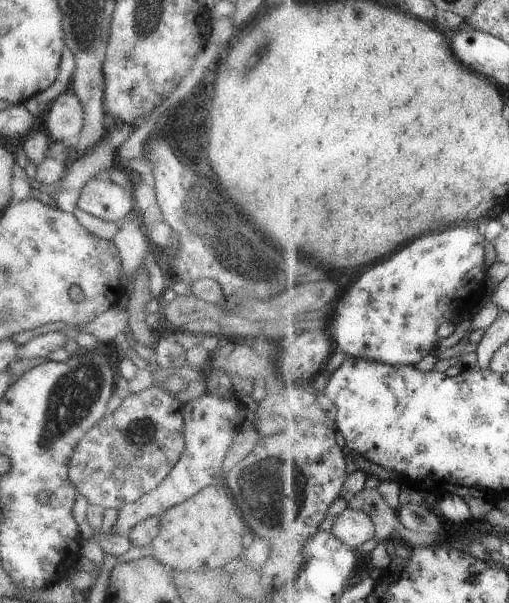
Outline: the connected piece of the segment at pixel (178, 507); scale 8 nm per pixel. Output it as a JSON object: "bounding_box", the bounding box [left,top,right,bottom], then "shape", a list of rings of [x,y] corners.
{"bounding_box":[149,485,244,571],"shape":[[[223,485],[204,487],[189,499],[164,510],[159,516],[159,531],[150,541],[149,554],[168,569],[212,571],[244,551],[241,545],[244,525]]]}

